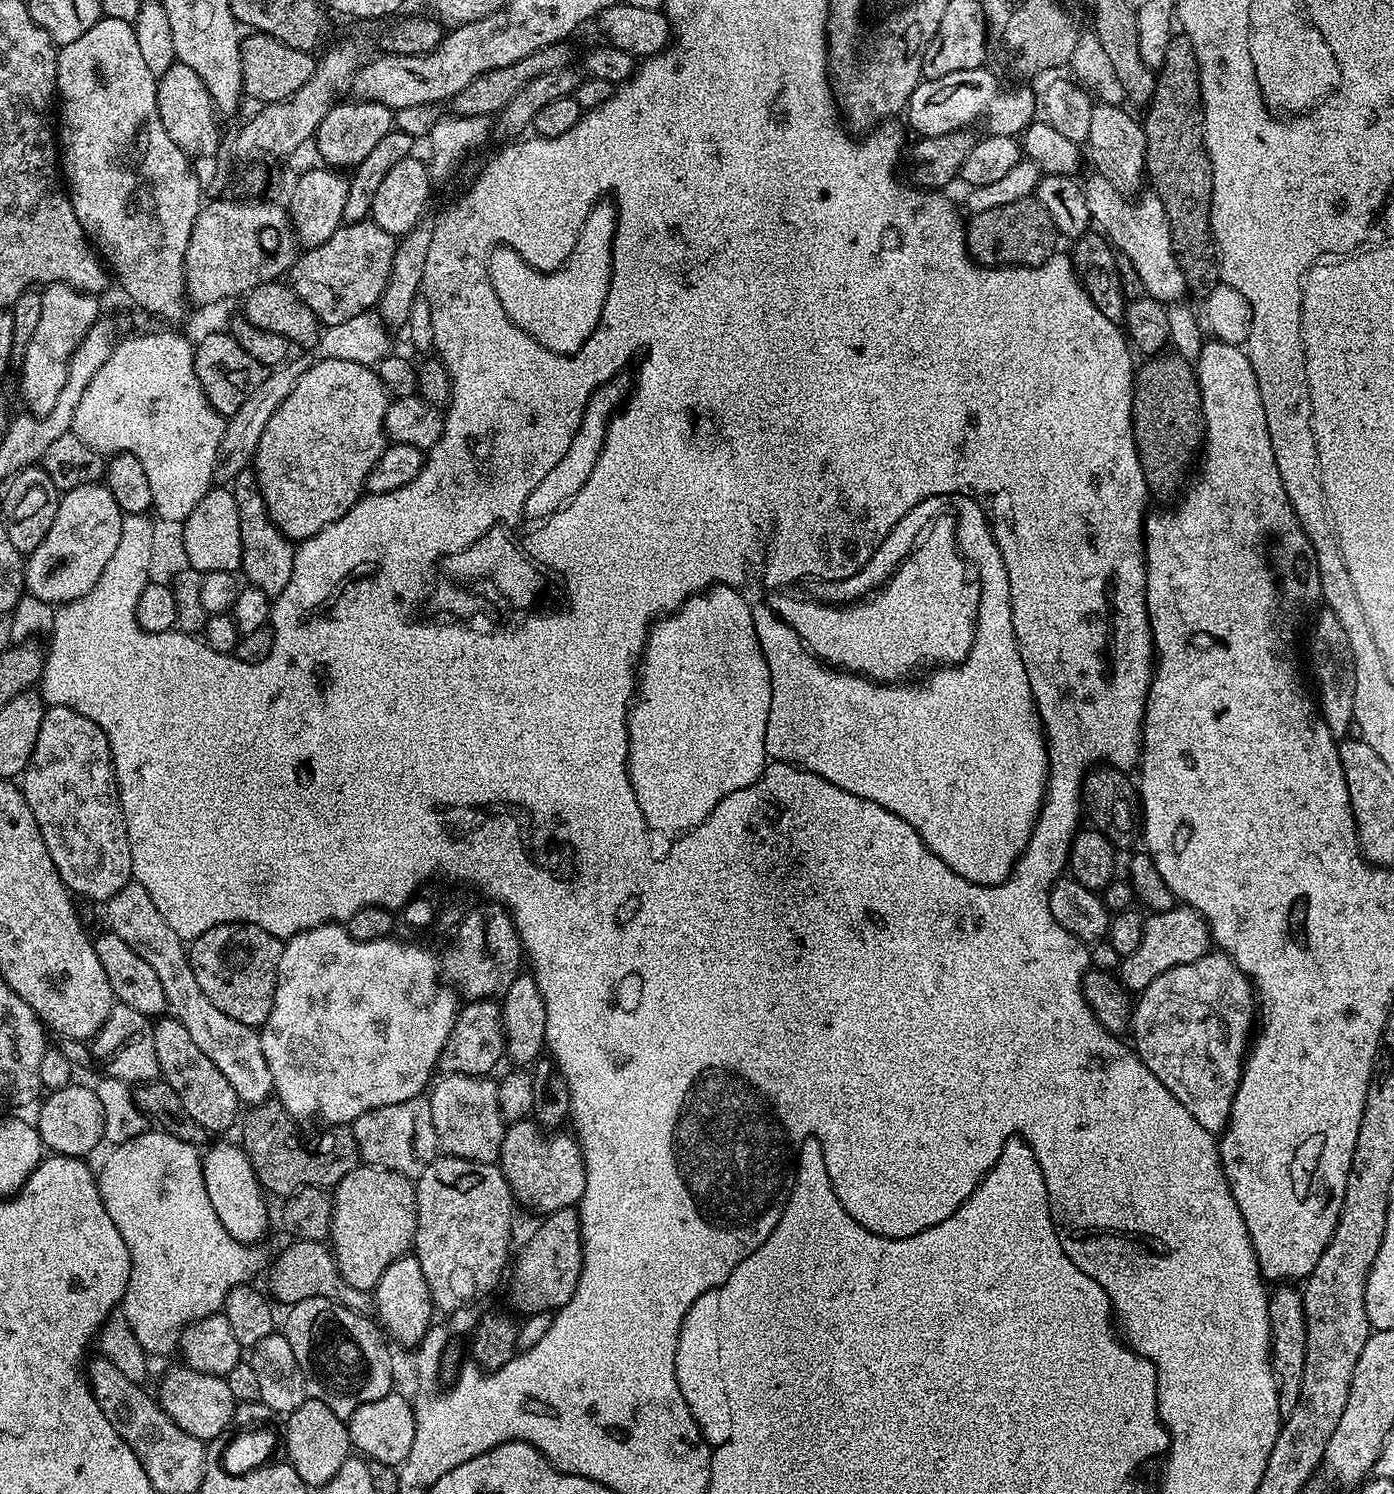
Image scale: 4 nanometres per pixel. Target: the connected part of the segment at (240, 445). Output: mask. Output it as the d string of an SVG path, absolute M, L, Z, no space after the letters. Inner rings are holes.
M300 354L297 360L292 358L282 365L273 367L265 375L261 385L256 386L254 391L247 396L245 402L242 402L242 406L235 411L235 414L227 419L223 437L220 439L219 455L223 460L217 465L216 476L219 481L231 481L233 477L249 467L256 452L258 439L266 428L266 423L278 406L285 401L286 395L290 394L290 390L298 382L298 378L302 374L306 374L306 370L310 370L310 366L314 363L313 357L308 356L311 355ZM224 457L226 457L226 461L224 461Z

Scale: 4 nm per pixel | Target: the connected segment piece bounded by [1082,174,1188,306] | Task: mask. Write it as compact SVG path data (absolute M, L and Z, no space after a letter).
M1092 174L1088 181L1085 179L1082 187L1086 194L1086 206L1092 215L1092 224L1103 233L1119 255L1130 258L1134 270L1138 270L1138 278L1142 278L1145 293L1165 306L1183 301L1188 287L1174 258L1170 218L1166 214L1162 198L1155 191L1148 190L1135 204L1132 201L1135 199L1114 190L1114 186L1110 186L1110 182L1098 174Z

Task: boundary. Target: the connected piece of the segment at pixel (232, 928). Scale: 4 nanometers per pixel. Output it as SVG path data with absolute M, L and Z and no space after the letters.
M219 924L191 941L186 951L202 994L234 1022L259 1029L270 1018L284 940L253 924Z

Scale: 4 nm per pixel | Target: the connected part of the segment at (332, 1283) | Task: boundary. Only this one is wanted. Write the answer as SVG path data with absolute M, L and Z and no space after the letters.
M293 1239L289 1248L280 1252L280 1257L272 1264L272 1292L271 1295L291 1306L302 1302L306 1298L326 1298L338 1302L355 1312L367 1313L370 1308L369 1293L358 1290L342 1278L336 1265L336 1258L327 1243L319 1240Z

